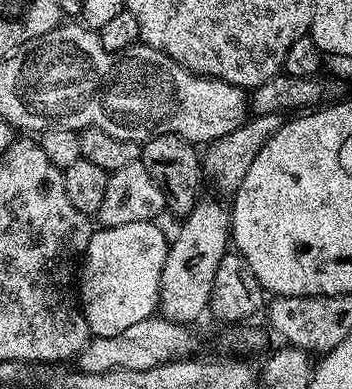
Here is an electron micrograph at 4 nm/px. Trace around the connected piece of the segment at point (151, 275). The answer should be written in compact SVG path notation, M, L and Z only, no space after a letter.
M151 221L94 229L79 266L79 305L85 311L92 337L115 336L123 332L123 328L131 328L131 324L139 324L139 320L147 320L158 313L163 264L169 255L171 242L165 237L164 229L157 225L156 221Z

